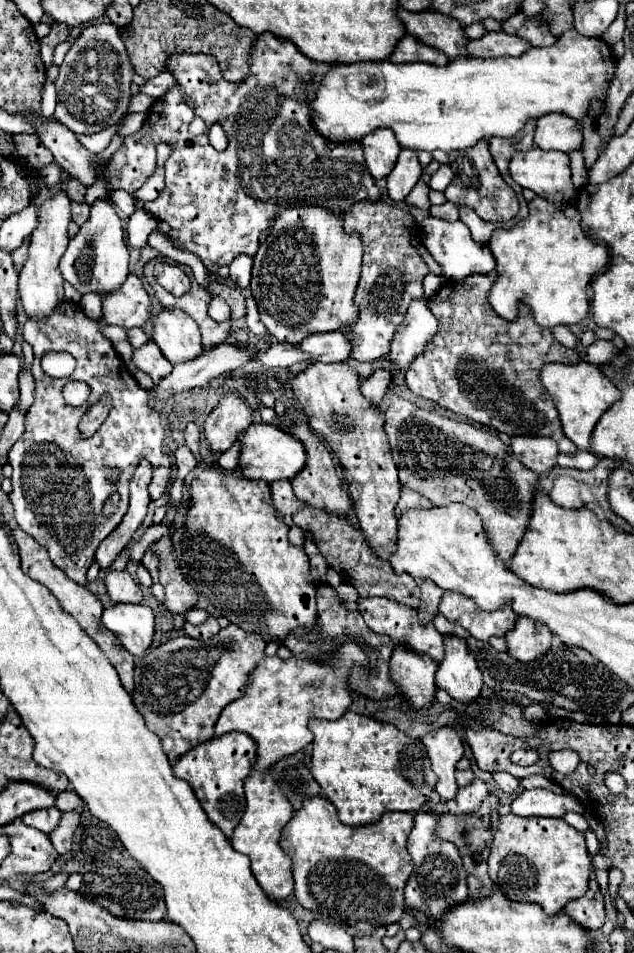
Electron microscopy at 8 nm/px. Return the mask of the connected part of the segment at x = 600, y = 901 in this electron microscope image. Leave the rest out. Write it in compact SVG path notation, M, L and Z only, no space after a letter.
M588 891L580 899L570 901L564 913L586 931L596 931L604 925L604 895L600 891Z

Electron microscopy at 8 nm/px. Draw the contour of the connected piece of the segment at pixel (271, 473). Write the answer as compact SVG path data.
M250 425L244 433L242 451L240 451L240 471L246 479L262 479L262 481L280 481L280 479L294 479L306 465L306 449L302 447L300 439L282 431L274 425Z

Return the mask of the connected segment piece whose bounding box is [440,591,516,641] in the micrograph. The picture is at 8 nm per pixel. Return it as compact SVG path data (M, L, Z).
M444 591L440 601L440 613L452 621L462 625L472 637L480 641L488 641L492 635L504 637L516 623L516 615L510 605L504 605L496 611L482 611L478 605L454 591Z

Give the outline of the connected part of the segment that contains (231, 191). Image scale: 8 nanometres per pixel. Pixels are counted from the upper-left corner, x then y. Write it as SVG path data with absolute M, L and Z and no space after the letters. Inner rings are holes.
M272 33L258 35L250 59L250 75L242 83L222 79L218 65L212 63L212 55L172 55L166 69L176 77L176 87L154 101L144 127L128 135L124 145L112 155L110 165L106 167L106 177L112 189L124 189L134 195L154 173L156 145L168 143L172 147L172 155L166 161L166 187L158 199L150 203L134 199L134 203L136 207L150 211L158 221L170 223L170 235L174 237L172 241L178 247L196 253L212 275L218 273L220 265L228 265L242 253L254 255L274 225L278 213L288 207L324 207L334 213L346 213L356 201L380 201L380 189L376 187L374 177L360 155L362 143L328 141L312 125L310 99L314 99L320 79L324 79L334 65L338 63L326 65L304 57L302 51L288 43L288 39L280 39ZM194 117L202 117L206 125L200 135L190 133ZM212 123L220 123L224 127L228 137L228 147L224 151L216 151L208 141L208 127Z

